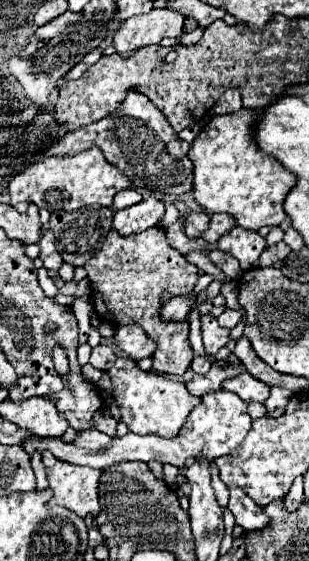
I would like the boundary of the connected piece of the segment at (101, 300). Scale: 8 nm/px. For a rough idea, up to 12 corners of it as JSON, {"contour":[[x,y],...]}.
{"contour":[[165,229],[121,237],[83,267],[99,319],[141,325],[153,369],[183,375],[187,321],[161,295],[193,291],[199,269]]}

